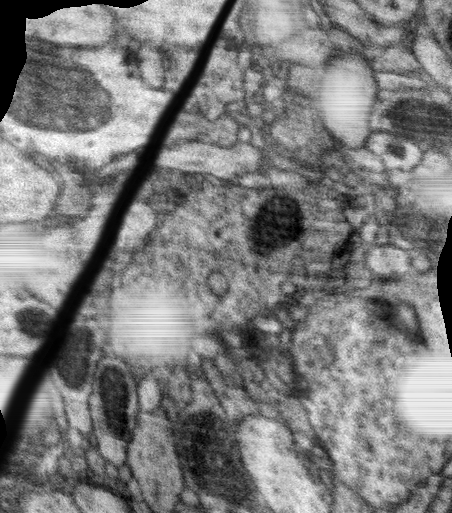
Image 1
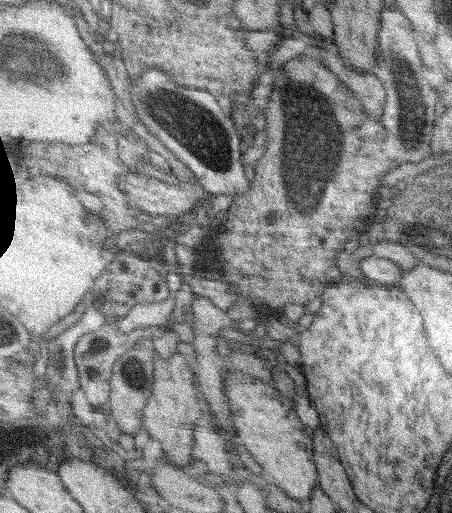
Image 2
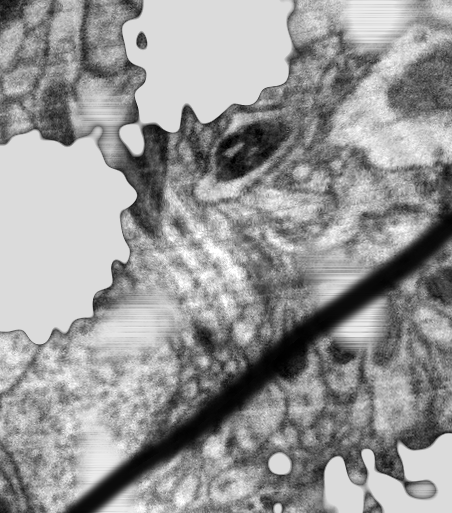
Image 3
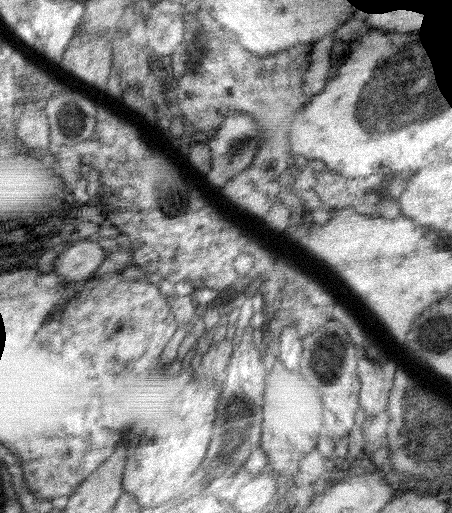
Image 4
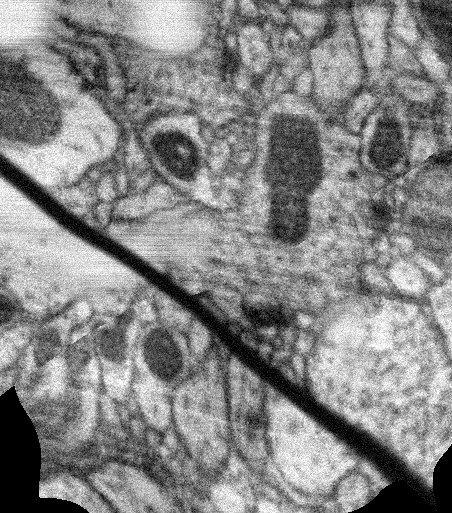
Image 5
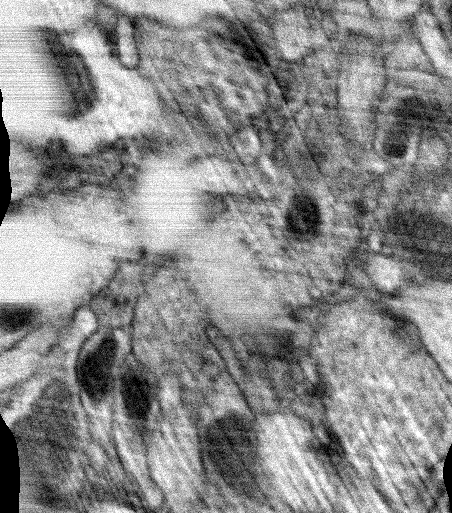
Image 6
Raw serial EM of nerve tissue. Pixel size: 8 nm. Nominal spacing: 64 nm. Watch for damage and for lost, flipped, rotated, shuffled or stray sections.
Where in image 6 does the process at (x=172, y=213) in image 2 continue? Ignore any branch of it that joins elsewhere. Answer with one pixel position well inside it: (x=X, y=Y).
(x=213, y=173)

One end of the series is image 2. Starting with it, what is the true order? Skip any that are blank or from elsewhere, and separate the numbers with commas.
2, 3, 5, 4, 6, 1

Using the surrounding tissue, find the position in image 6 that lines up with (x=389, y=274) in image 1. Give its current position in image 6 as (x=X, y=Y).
(x=395, y=289)

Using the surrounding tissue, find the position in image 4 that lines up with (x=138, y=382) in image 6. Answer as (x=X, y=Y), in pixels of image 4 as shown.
(x=325, y=348)

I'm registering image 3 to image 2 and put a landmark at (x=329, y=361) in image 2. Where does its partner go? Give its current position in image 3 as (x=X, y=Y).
(x=151, y=383)

